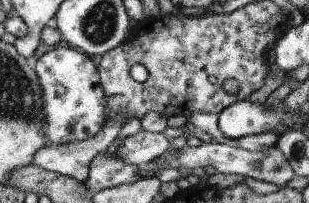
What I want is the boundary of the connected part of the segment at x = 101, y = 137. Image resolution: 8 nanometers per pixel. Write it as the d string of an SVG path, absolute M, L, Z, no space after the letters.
M120 113L108 118L101 133L92 139L44 146L34 155L32 165L47 171L56 171L84 183L88 179L92 159L98 153L108 151L125 123L126 115Z

